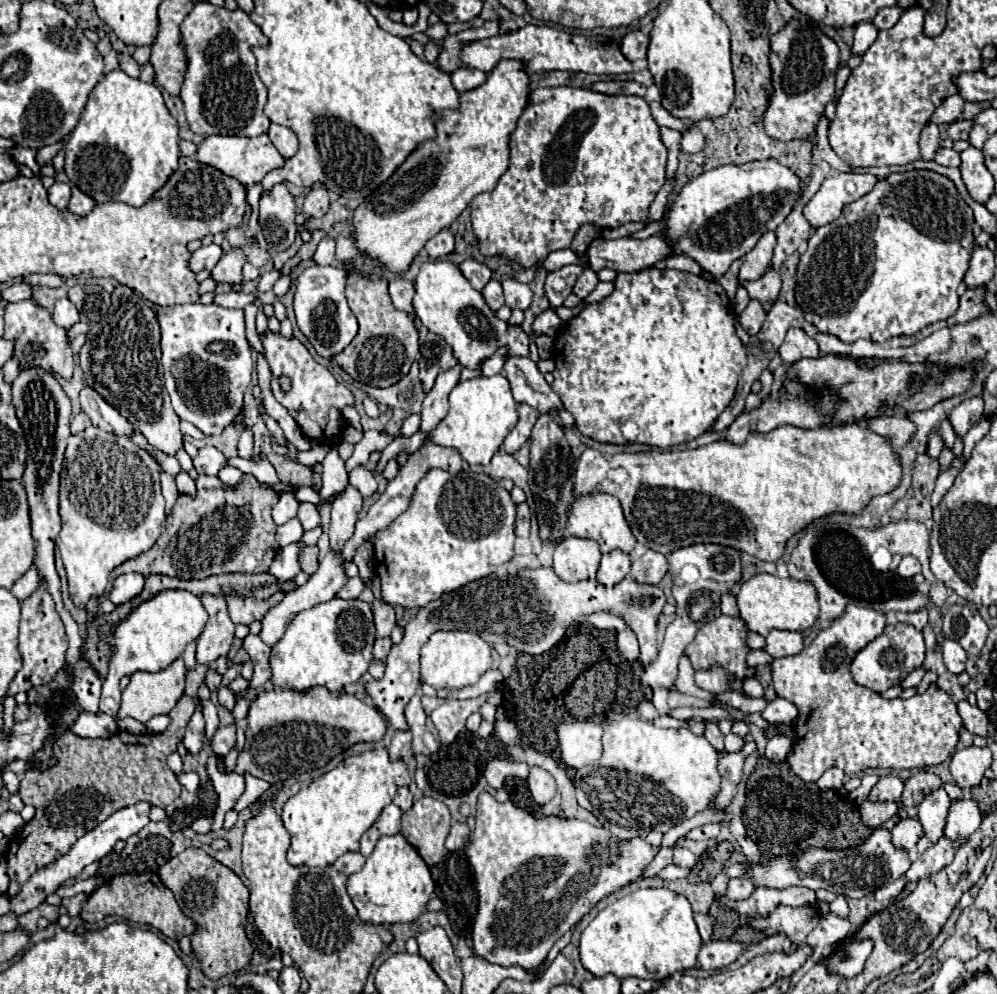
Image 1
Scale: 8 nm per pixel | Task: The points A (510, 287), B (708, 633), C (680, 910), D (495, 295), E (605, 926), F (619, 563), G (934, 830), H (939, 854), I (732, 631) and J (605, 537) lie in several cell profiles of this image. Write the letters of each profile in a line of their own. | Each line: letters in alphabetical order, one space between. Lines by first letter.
A
B I
C E
D
F
G
H
J

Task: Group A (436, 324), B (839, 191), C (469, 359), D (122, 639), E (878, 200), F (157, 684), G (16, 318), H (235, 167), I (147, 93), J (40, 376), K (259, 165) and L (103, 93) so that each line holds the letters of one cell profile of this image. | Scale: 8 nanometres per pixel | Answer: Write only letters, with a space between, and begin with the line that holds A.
A C
B
D
E
F
G
H K
I L
J

